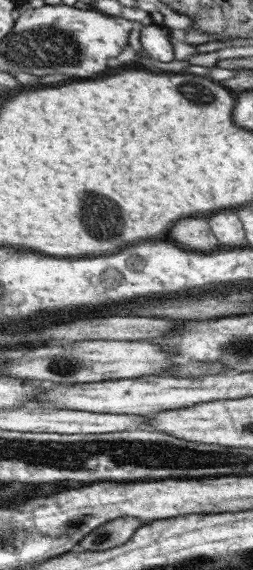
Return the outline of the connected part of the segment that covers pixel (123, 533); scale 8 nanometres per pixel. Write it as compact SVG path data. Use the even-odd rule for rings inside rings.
M118 517L92 529L87 536L80 539L77 545L80 543L81 548L86 552L112 549L125 543L132 533L143 524L145 523L136 517Z

